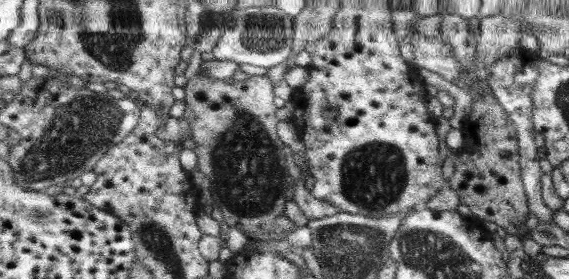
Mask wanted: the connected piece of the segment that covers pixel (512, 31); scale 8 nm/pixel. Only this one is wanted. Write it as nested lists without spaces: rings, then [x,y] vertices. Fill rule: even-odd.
[[[505,16],[481,18],[473,66],[486,67],[497,58],[507,56],[517,47],[519,38],[519,26],[515,20]]]

